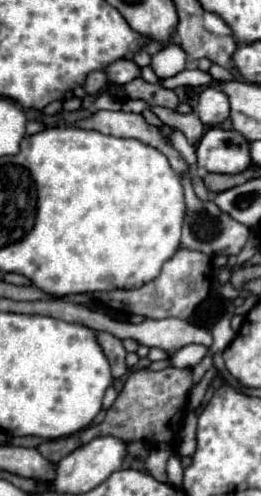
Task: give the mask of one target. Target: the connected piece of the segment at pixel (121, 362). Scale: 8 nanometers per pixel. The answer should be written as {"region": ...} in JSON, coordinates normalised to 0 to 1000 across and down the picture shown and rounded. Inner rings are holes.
{"region":[[[372,669],[372,685],[379,685],[395,710],[418,722],[418,734],[425,734],[425,746],[433,746],[433,762],[464,762],[494,746],[494,738],[479,730],[487,706],[471,702],[471,690],[456,681],[441,681],[433,673],[410,673],[410,669]]]}

